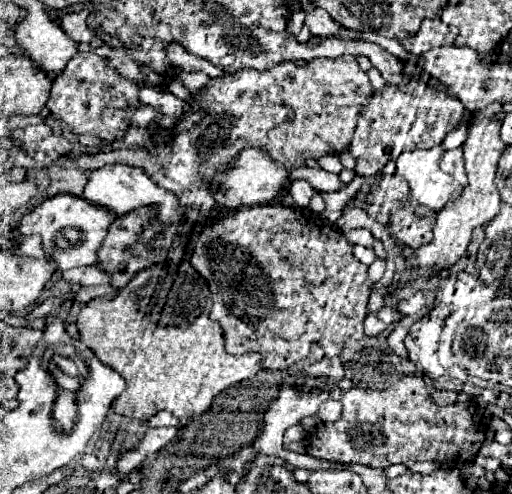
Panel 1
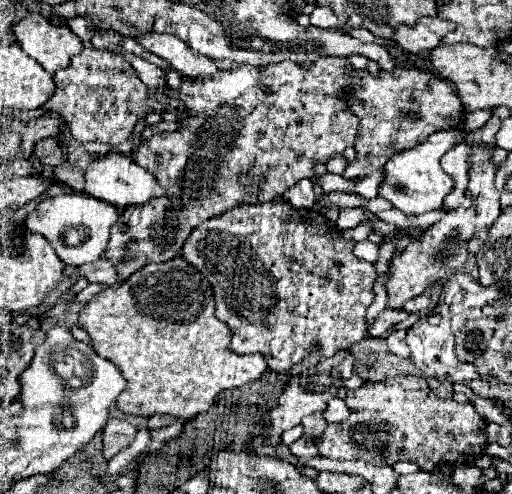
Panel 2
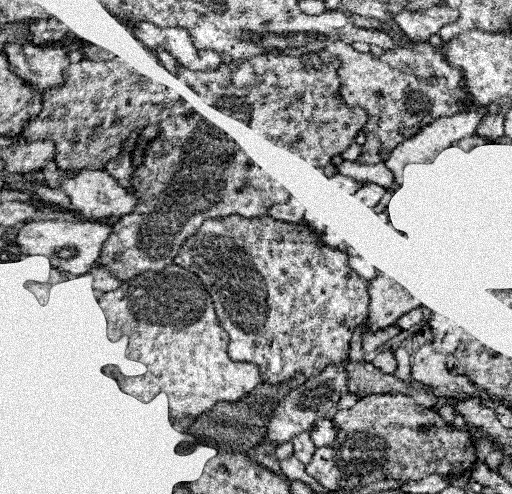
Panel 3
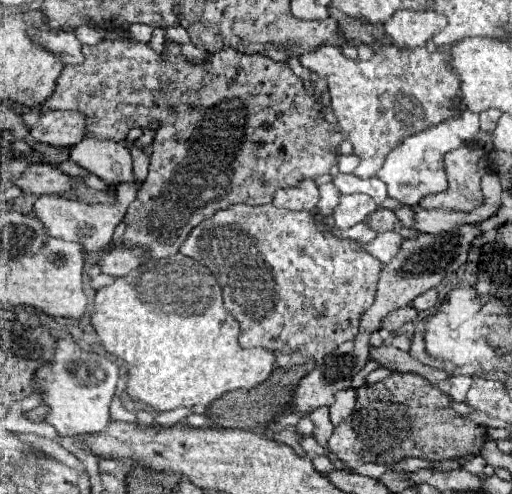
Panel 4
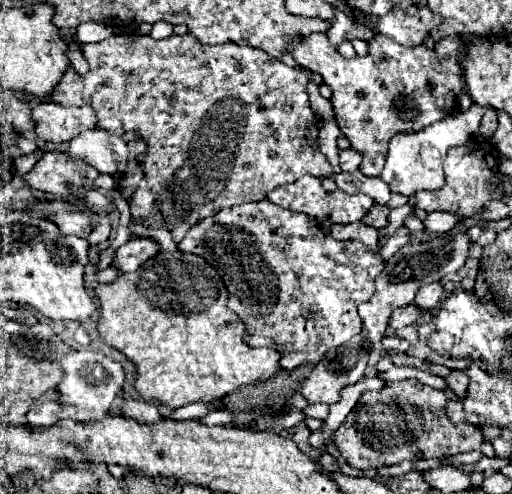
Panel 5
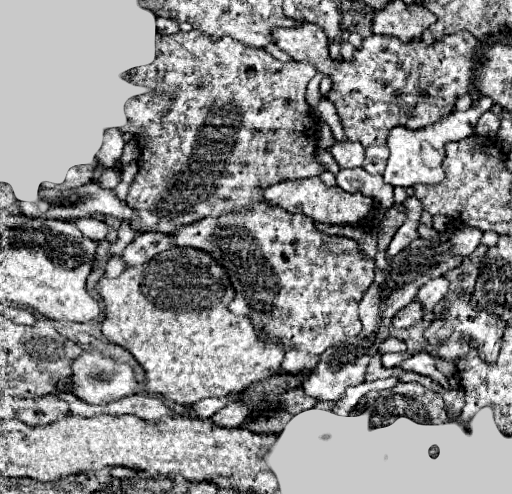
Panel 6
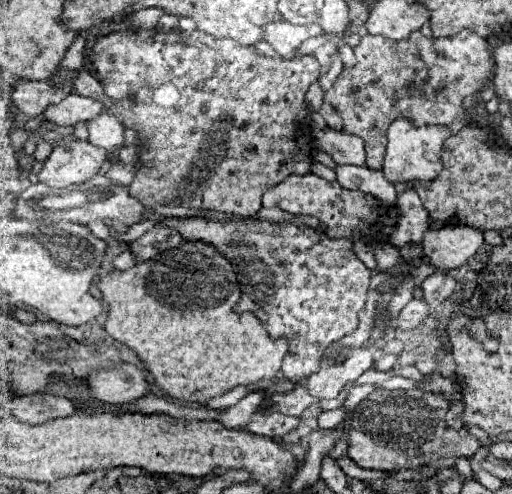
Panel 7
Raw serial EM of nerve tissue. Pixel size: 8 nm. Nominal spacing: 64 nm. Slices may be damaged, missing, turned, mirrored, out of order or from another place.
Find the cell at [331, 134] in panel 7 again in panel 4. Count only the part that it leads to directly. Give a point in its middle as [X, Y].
[347, 164]

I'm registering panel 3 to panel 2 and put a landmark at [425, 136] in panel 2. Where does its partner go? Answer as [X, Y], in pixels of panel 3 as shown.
[433, 125]

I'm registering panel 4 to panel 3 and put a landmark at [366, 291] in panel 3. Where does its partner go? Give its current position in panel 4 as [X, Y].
[378, 275]

